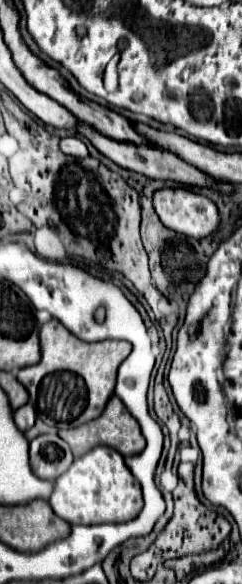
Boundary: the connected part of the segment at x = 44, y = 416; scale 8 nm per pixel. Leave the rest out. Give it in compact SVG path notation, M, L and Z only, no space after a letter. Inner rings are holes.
M57 319L47 321L39 333L41 361L23 367L17 379L29 391L29 403L35 407L37 417L57 429L79 427L97 419L115 389L115 375L123 359L131 353L127 341L99 341L87 343L67 331Z

